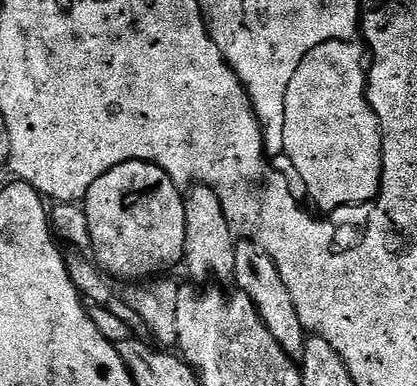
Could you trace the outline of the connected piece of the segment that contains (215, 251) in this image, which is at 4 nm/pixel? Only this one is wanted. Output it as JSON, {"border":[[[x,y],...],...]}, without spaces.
{"border":[[[192,185],[185,194],[185,246],[183,257],[185,266],[191,269],[197,278],[220,278],[223,282],[231,282],[235,276],[236,235],[225,216],[225,208],[208,186]]]}

